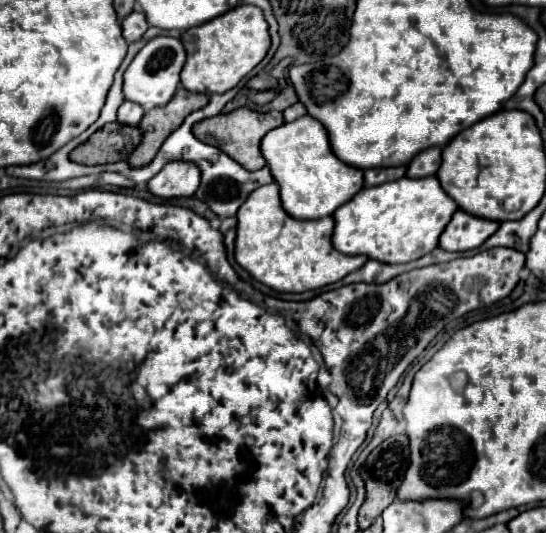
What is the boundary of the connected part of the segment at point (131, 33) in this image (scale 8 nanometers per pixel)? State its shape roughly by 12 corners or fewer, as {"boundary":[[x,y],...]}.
{"boundary":[[143,10],[121,22],[127,42],[137,42],[149,28]]}

